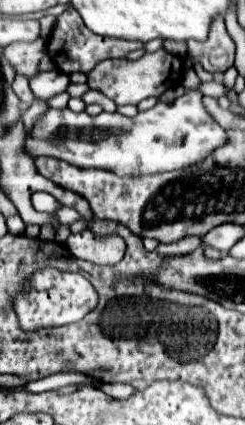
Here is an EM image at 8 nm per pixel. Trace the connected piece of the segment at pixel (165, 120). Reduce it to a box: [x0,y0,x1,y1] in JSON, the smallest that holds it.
[26,91,226,175]

